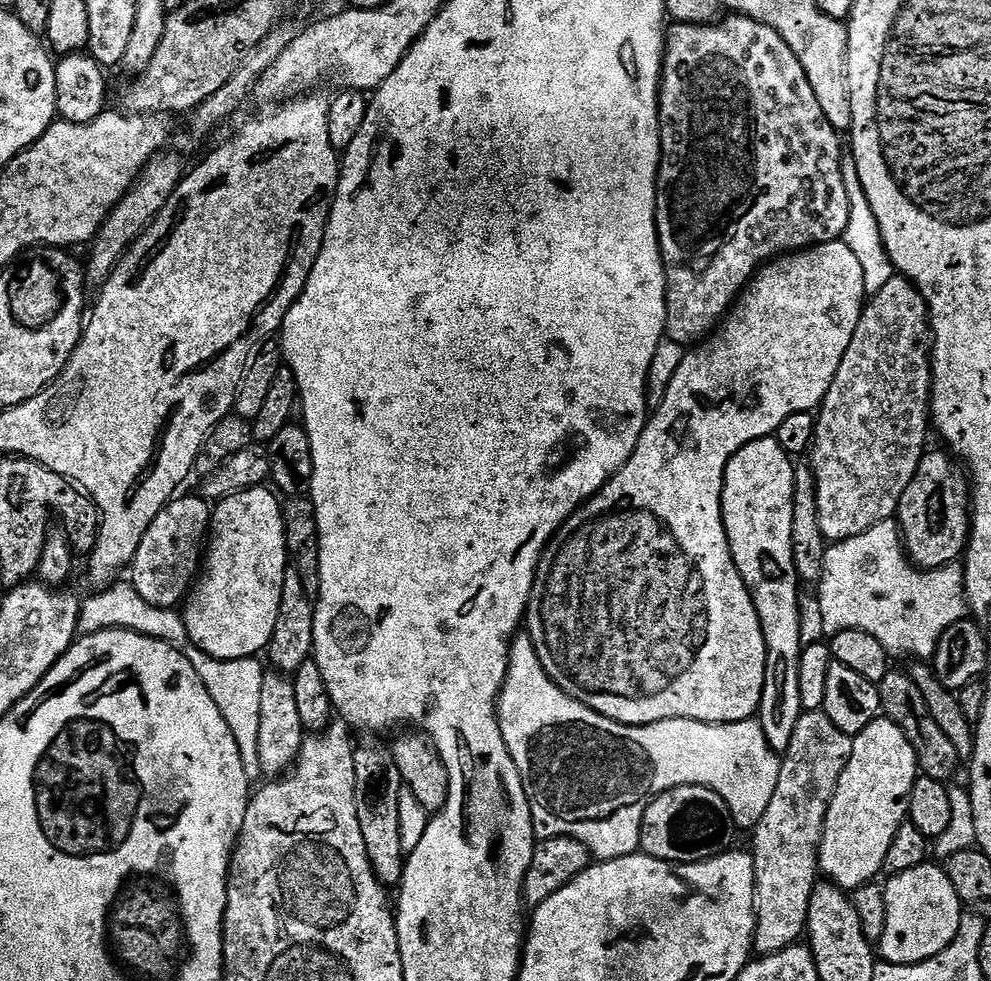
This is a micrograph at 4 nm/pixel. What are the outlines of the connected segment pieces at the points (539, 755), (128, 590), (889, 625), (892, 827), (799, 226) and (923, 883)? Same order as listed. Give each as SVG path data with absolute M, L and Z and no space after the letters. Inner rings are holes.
M524 630L517 632L512 638L512 649L508 655L508 673L504 679L498 701L498 715L508 753L510 758L514 758L514 766L518 766L518 774L522 778L522 786L526 790L526 798L530 802L532 825L537 837L540 840L553 840L555 836L569 836L588 847L589 853L600 862L633 855L640 848L640 827L646 810L662 793L668 792L672 788L702 782L724 799L726 806L732 812L732 818L737 829L748 828L747 830L752 830L755 829L756 823L762 818L762 814L766 814L766 806L770 806L770 798L774 798L774 786L778 786L781 757L770 746L770 742L766 742L766 734L762 730L759 719L743 720L737 724L707 724L706 722L694 722L693 720L663 720L653 724L619 724L594 710L590 710L582 702L570 698L563 692L546 674L546 670L534 650L532 640L527 631Z
M113 582L103 590L96 590L93 596L84 596L80 606L79 631L84 634L101 632L107 628L121 628L127 632L137 632L155 640L174 646L192 663L194 670L202 678L214 706L226 718L226 726L230 726L230 734L234 734L234 742L238 742L238 754L242 754L242 766L246 770L249 781L261 779L260 758L258 756L258 718L262 706L262 682L265 665L259 659L215 660L208 656L188 637L183 615L170 608L150 606L142 594L130 582Z
M895 519L878 522L878 526L870 526L870 530L866 530L854 538L846 538L845 540L829 543L818 591L820 591L820 620L824 623L824 628L828 631L828 634L835 634L842 630L862 630L866 634L878 638L878 642L882 642L882 646L893 657L904 655L916 656L912 658L920 662L931 661L932 657L936 654L936 647L942 638L942 634L946 634L946 630L950 630L950 626L954 626L954 622L965 619L966 613L968 612L968 599L964 593L963 567L959 563L954 563L948 564L944 568L929 568L927 570L917 568L905 553L900 530Z
M877 718L874 722L870 722L870 726L866 726L866 730L862 730L856 736L852 737L852 753L846 762L846 770L842 770L842 778L838 778L838 786L834 790L834 798L830 802L830 810L824 819L824 833L822 834L822 842L820 843L820 872L823 873L831 883L837 888L845 890L855 890L863 886L863 884L871 884L883 873L884 863L886 862L886 854L890 851L890 842L894 842L894 834L898 834L898 826L906 823L908 815L908 795L914 786L918 769L916 766L916 755L914 754L914 746L910 746L910 742L906 742L906 734L902 734L902 730L895 722L887 718Z
M728 14L719 22L711 24L673 23L667 29L664 37L664 65L660 71L660 150L662 155L656 179L656 229L668 283L667 339L678 342L681 346L695 346L701 343L719 325L722 317L744 291L748 281L756 275L765 262L781 254L807 250L813 244L825 244L843 237L850 218L850 202L846 194L846 182L842 182L840 140L842 140L841 133L832 128L830 122L826 122L826 114L822 114L822 106L818 106L818 98L814 98L814 86L810 86L810 78L806 78L806 70L802 70L802 62L794 58L794 50L790 50L790 46L782 42L780 35L770 30L770 26L752 20L748 16ZM738 70L744 72L746 80L750 82L750 90L754 98L754 102L750 102L748 114L744 114L746 110L742 108L744 120L738 120Z
M933 862L914 866L906 874L887 877L886 934L878 942L878 956L885 964L917 964L934 958L958 934L962 905L947 871Z

